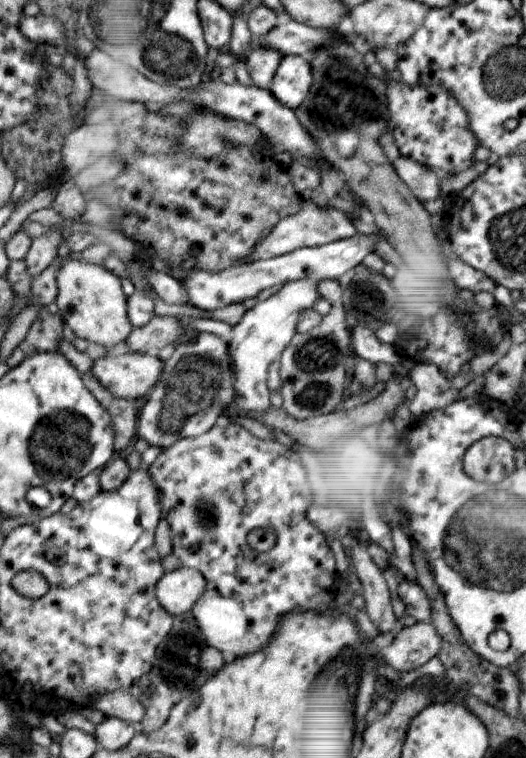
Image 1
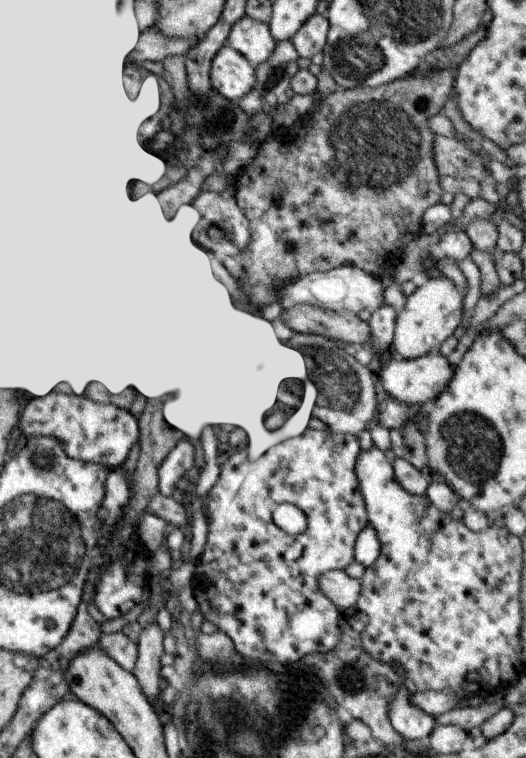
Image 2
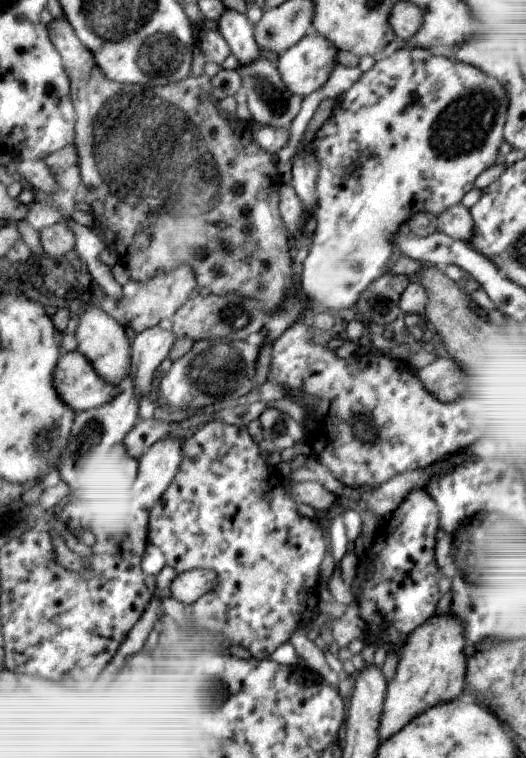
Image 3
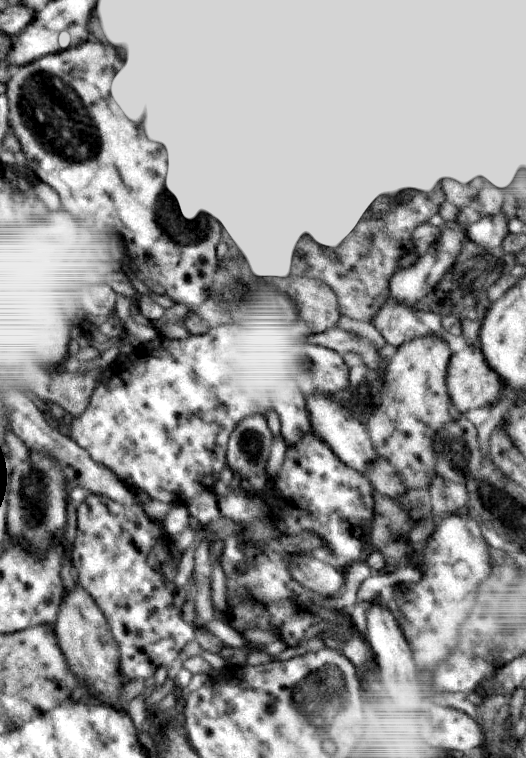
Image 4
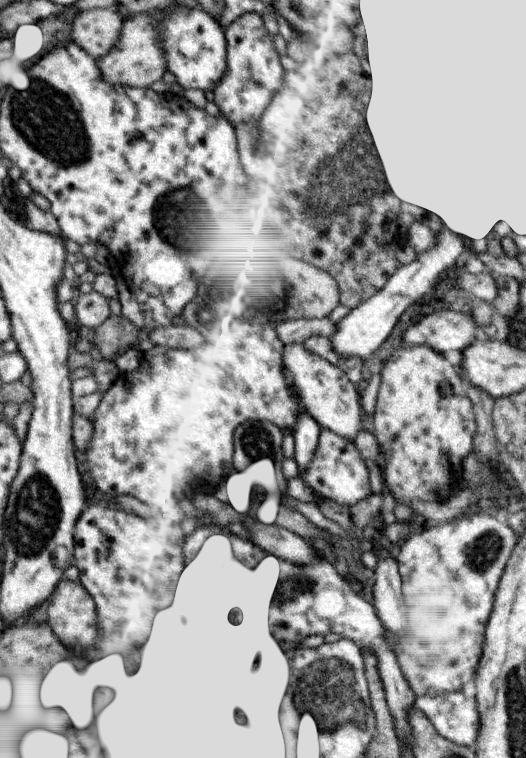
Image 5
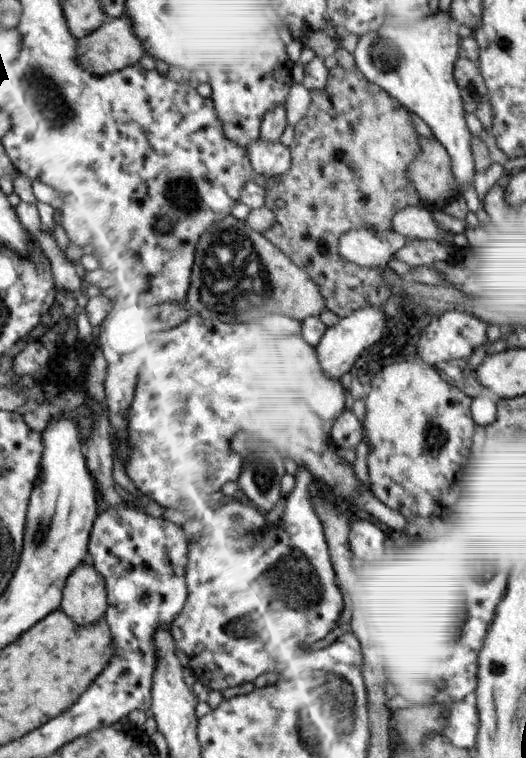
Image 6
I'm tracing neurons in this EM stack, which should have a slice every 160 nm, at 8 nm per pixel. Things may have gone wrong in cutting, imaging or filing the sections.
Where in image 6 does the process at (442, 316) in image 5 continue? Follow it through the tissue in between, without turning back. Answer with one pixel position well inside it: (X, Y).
(457, 335)

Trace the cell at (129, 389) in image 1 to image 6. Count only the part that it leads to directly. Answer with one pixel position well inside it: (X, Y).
(515, 373)

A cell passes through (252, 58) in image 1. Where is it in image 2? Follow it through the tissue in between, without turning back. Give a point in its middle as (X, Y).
(252, 38)

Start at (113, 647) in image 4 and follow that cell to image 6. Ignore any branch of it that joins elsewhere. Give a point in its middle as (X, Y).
(84, 601)

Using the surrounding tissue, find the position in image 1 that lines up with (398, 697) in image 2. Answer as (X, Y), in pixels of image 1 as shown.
(127, 697)

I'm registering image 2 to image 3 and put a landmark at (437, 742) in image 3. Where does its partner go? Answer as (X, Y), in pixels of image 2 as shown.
(88, 742)

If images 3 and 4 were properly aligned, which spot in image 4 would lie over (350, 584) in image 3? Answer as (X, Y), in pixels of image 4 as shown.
(175, 584)

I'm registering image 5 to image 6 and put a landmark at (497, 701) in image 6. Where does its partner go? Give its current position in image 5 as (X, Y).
(504, 699)

